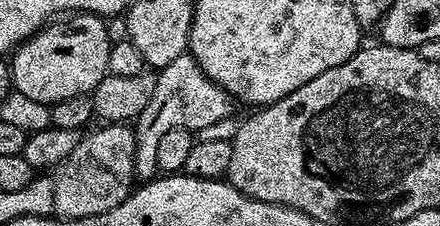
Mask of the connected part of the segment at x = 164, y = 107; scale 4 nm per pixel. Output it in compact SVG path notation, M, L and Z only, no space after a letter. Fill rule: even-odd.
M189 53L169 61L169 65L158 68L155 80L157 89L153 89L153 97L149 105L134 120L135 132L135 177L139 181L150 181L156 178L159 166L157 165L157 141L169 133L169 129L178 127L190 128L191 123L199 123L200 128L213 125L217 121L228 118L232 114L233 100L226 89L218 87L197 65L197 61Z

